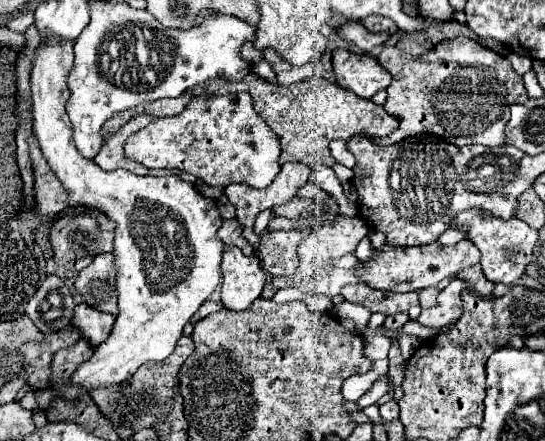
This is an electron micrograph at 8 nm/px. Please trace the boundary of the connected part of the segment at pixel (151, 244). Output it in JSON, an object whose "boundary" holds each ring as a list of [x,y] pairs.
{"boundary":[[[50,35],[42,37],[42,43],[38,47],[38,57],[34,59],[34,69],[30,73],[30,89],[32,89],[32,101],[34,101],[34,109],[32,109],[34,133],[40,141],[42,155],[46,157],[50,169],[70,193],[68,207],[78,207],[78,205],[94,207],[104,211],[110,219],[118,223],[116,239],[114,239],[114,257],[116,257],[116,269],[118,269],[116,287],[120,295],[118,297],[120,313],[116,317],[110,337],[102,345],[98,345],[94,349],[94,355],[72,373],[68,385],[62,385],[62,389],[36,391],[36,403],[38,403],[36,409],[42,413],[50,409],[56,397],[64,401],[72,401],[72,399],[78,399],[82,393],[90,393],[92,389],[108,387],[108,385],[116,385],[132,379],[136,369],[146,361],[164,361],[174,351],[178,339],[182,337],[184,325],[198,311],[198,307],[208,299],[208,295],[216,289],[220,281],[220,261],[222,261],[222,249],[224,249],[224,243],[216,235],[222,225],[222,217],[218,213],[216,201],[200,195],[190,183],[182,181],[176,175],[138,177],[124,169],[104,171],[94,163],[94,159],[86,159],[78,153],[72,141],[70,117],[66,113],[66,101],[68,101],[66,77],[72,69],[72,61],[74,61],[72,41],[58,41],[58,37],[50,37]]]}

